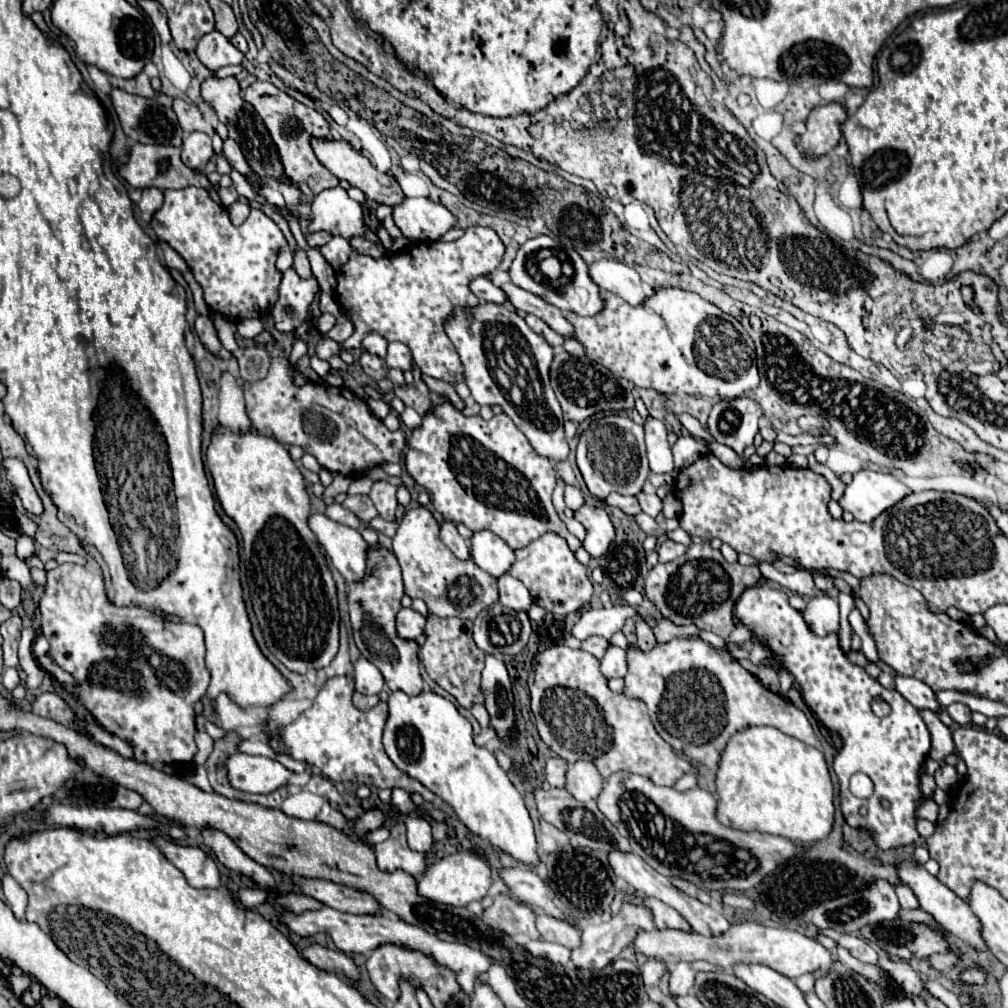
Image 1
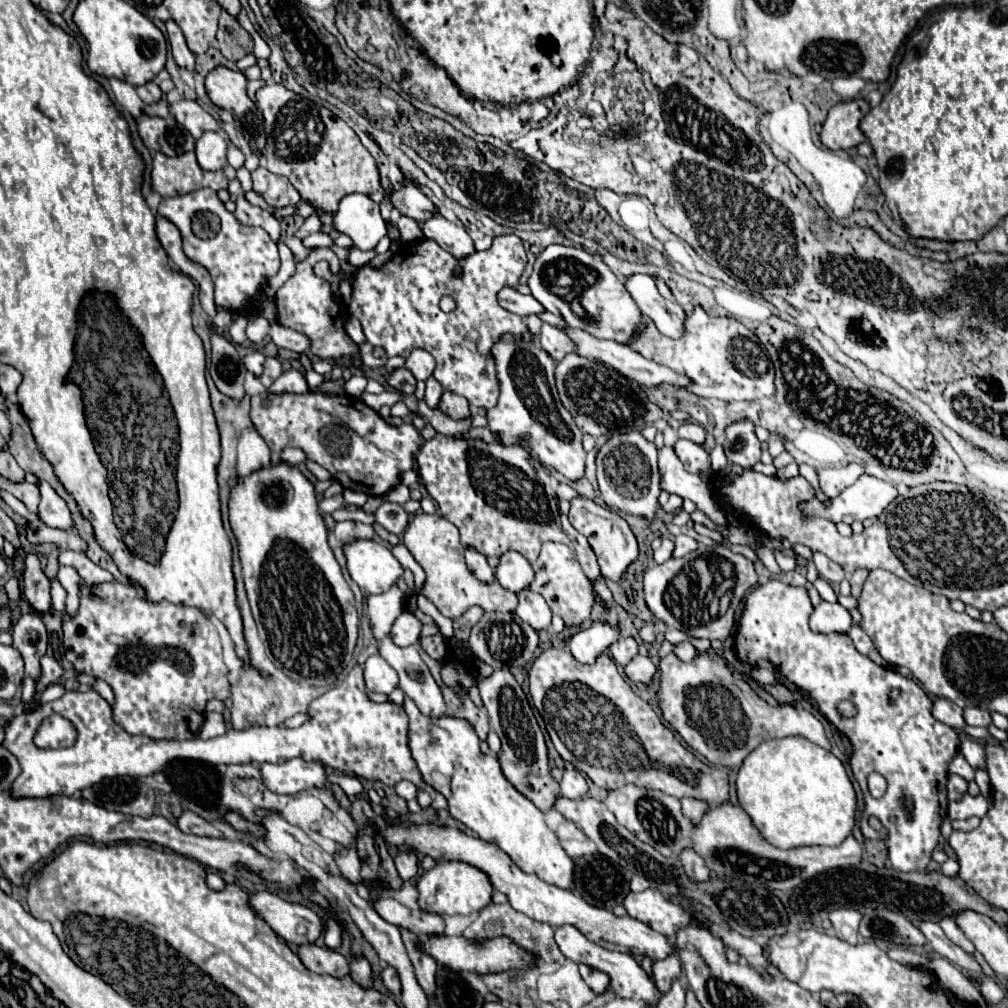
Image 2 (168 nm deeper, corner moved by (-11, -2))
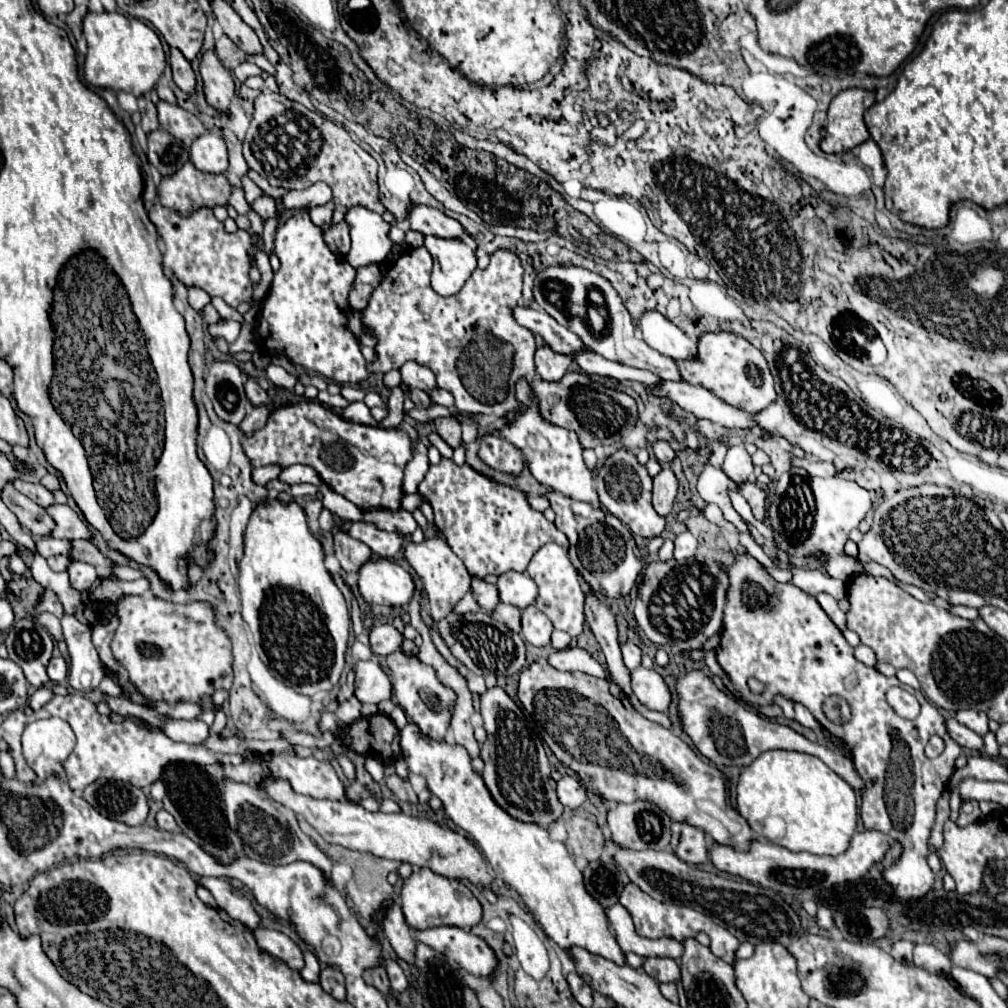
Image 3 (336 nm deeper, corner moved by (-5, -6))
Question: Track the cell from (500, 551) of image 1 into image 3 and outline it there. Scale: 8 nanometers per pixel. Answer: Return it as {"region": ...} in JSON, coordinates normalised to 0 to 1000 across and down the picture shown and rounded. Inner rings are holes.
{"region":[[[504,566],[494,572],[494,586],[498,598],[510,600],[514,604],[530,600],[534,592],[534,580],[522,568],[512,568],[512,566]]]}

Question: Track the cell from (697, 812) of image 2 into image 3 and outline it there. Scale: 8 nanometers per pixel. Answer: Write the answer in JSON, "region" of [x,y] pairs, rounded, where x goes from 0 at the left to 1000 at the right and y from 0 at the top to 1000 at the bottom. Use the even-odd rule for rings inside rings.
{"region":[[[667,816],[667,844],[685,858],[700,856],[702,844],[700,844],[700,828],[692,820],[687,820],[683,816]]]}

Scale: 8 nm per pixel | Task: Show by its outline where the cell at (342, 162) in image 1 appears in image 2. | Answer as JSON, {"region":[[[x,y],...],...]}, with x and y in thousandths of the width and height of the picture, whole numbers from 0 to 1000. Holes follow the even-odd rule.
{"region":[[[407,180],[397,186],[397,189],[389,189],[387,193],[389,203],[403,215],[409,215],[413,219],[423,219],[431,211],[431,201],[419,193]]]}

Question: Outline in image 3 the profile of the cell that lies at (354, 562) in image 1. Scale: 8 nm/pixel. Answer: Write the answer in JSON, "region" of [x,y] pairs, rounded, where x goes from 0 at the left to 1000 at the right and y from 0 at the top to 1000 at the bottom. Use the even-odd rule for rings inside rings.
{"region":[[[367,555],[357,563],[355,582],[363,598],[381,602],[403,602],[413,586],[409,568],[387,555]]]}

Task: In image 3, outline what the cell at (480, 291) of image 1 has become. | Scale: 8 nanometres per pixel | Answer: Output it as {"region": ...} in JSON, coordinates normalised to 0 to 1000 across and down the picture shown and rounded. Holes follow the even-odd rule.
{"region":[[[512,305],[510,314],[518,324],[536,332],[542,338],[542,342],[556,352],[565,352],[569,356],[571,348],[575,346],[583,348],[583,344],[577,340],[577,336],[573,336],[573,332],[558,324],[552,316],[548,316],[540,309],[536,311],[534,307],[528,307],[528,305]]]}

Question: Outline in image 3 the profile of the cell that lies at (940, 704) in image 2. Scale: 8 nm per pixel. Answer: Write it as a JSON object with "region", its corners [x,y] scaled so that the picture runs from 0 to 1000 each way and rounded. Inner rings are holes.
{"region":[[[940,713],[938,715],[938,721],[940,721],[940,727],[942,731],[954,739],[956,743],[962,743],[962,745],[976,745],[976,733],[972,729],[968,729],[966,725],[962,725],[960,721],[952,719],[948,713]]]}

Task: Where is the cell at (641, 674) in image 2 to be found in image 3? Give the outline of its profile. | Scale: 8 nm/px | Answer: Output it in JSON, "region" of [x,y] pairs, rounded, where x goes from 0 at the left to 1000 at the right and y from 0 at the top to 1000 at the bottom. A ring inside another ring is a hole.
{"region":[[[639,662],[629,664],[627,666],[627,686],[639,701],[643,703],[647,701],[649,705],[663,707],[663,701],[667,697],[667,688],[661,676],[657,674],[657,670],[653,670],[649,664],[639,664]]]}

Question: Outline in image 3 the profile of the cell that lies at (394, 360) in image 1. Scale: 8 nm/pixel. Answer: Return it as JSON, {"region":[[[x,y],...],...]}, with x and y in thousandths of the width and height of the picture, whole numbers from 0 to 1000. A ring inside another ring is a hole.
{"region":[[[411,358],[401,360],[401,362],[397,364],[397,370],[399,370],[399,380],[401,380],[403,384],[413,384],[413,386],[419,386],[419,388],[423,388],[423,390],[431,388],[431,384],[433,384],[433,374],[431,374],[431,370],[429,370],[425,364],[415,362],[415,360],[411,360]]]}

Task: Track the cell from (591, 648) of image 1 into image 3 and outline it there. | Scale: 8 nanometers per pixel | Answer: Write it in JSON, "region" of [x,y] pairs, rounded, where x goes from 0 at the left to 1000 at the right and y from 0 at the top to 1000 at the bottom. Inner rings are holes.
{"region":[[[621,636],[621,638],[617,640],[617,652],[619,652],[621,662],[623,662],[625,666],[629,666],[629,664],[635,660],[635,656],[637,656],[637,646],[635,646],[633,640]]]}

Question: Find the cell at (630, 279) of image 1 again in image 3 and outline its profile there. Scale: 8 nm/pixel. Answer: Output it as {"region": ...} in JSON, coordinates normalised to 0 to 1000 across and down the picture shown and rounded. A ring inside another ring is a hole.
{"region":[[[641,309],[635,316],[635,328],[639,338],[651,346],[653,350],[671,356],[681,358],[688,356],[692,352],[692,338],[685,336],[681,330],[677,330],[669,320],[665,320],[659,313],[653,309]]]}

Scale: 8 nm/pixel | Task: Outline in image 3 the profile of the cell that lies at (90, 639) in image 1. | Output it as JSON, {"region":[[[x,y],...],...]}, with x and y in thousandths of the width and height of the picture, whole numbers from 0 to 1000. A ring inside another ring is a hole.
{"region":[[[149,585],[143,590],[123,590],[115,598],[119,620],[111,636],[113,652],[125,662],[129,676],[135,680],[135,686],[145,689],[149,695],[163,693],[169,699],[177,695],[196,695],[202,689],[210,689],[216,684],[230,682],[230,638],[220,622],[214,620],[212,602],[204,596],[188,598],[169,598],[157,594]]]}

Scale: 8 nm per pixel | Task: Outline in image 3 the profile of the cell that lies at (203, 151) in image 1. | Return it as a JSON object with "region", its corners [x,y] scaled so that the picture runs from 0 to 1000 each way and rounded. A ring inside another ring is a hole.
{"region":[[[204,132],[188,146],[188,160],[204,172],[222,172],[226,168],[226,150],[220,136]]]}

